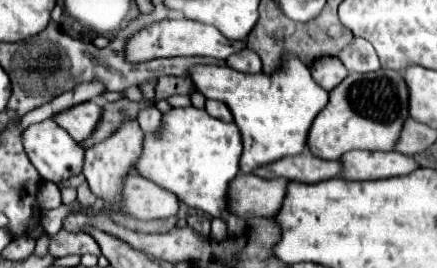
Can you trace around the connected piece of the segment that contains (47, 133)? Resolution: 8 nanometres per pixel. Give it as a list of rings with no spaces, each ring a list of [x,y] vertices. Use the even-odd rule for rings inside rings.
[[[43,121],[39,125],[31,125],[31,129],[23,133],[23,147],[25,147],[27,157],[31,159],[31,163],[35,165],[35,169],[45,181],[61,183],[65,179],[79,175],[83,169],[85,149],[77,141],[73,141],[55,121]]]

